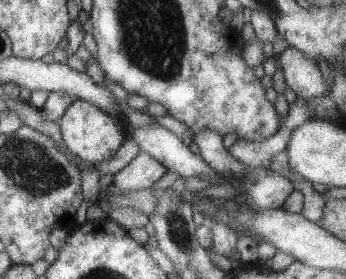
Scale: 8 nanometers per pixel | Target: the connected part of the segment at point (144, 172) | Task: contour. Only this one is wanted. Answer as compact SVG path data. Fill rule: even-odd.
M139 150L124 169L114 174L112 185L120 191L150 189L166 172L164 165L160 165L149 153Z

